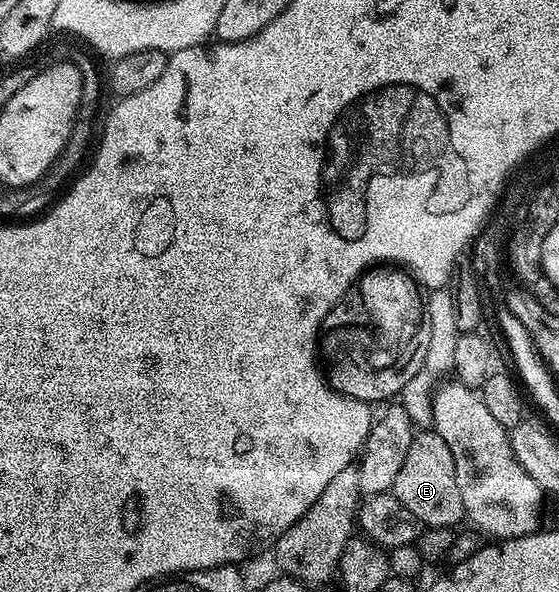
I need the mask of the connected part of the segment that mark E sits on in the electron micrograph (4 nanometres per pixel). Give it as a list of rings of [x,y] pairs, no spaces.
[[[434,430],[416,434],[409,446],[409,455],[397,473],[393,495],[399,499],[402,508],[419,520],[420,525],[455,528],[459,523],[464,523],[465,502],[461,502],[461,489],[457,487],[457,466],[453,466],[453,453],[441,434]]]

